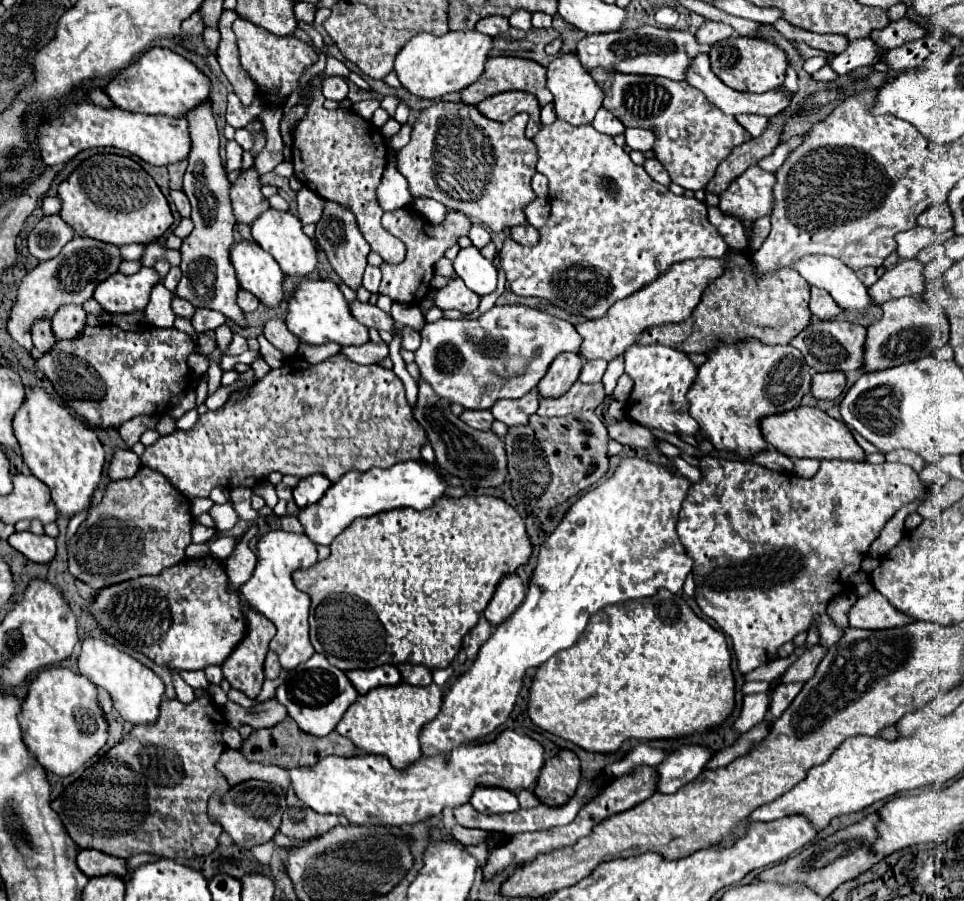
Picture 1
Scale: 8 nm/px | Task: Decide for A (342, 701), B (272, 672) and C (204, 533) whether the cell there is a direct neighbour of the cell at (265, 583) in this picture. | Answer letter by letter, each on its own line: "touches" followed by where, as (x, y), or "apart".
A: touches (302, 663)
B: touches (276, 657)
C: apart

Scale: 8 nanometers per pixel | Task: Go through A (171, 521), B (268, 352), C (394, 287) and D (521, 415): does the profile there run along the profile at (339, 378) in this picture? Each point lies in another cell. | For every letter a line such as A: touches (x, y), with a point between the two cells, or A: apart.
A: touches (168, 480)
B: touches (279, 367)
C: apart
D: apart

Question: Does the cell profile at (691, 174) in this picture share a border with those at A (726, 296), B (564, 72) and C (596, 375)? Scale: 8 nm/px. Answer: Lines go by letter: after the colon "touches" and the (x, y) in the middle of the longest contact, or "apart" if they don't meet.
A: apart
B: touches (599, 87)
C: apart

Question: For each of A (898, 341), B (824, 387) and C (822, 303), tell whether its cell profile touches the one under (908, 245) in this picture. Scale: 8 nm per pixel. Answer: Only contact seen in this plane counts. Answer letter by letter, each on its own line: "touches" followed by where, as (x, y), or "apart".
A: apart
B: apart
C: apart

